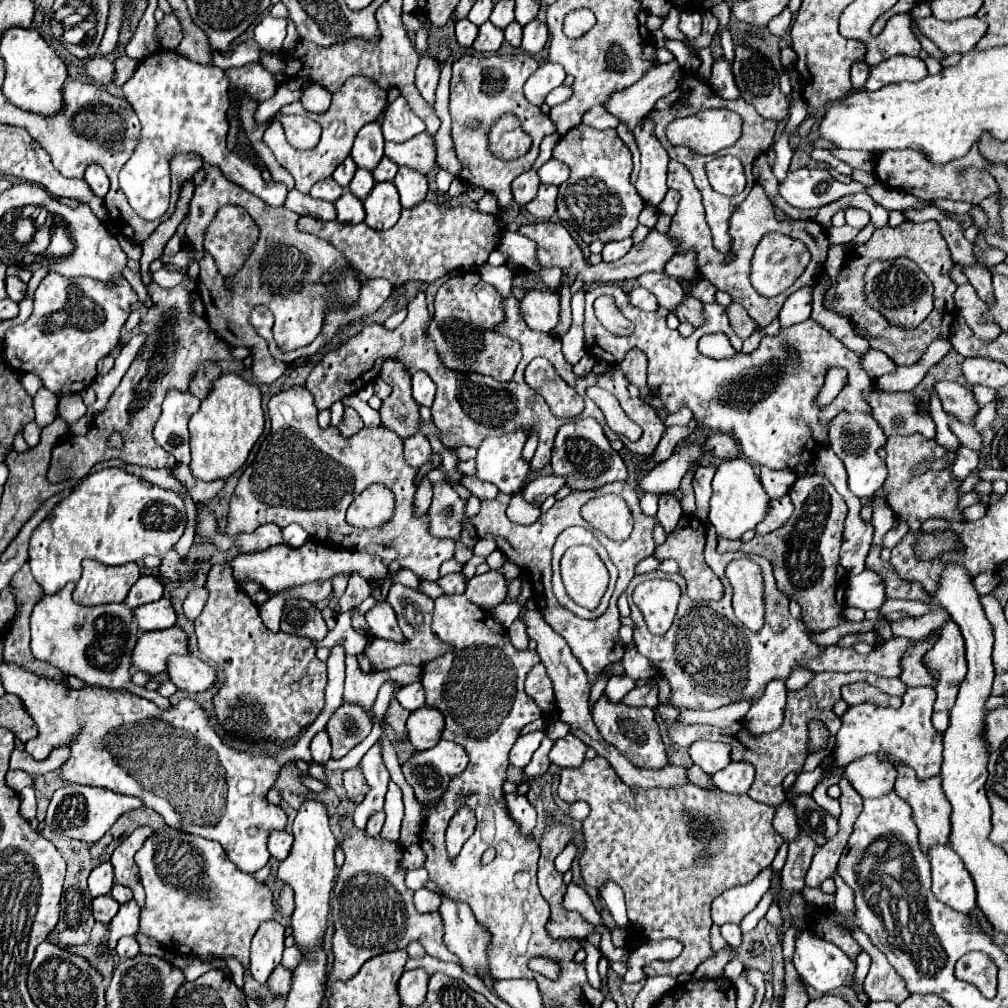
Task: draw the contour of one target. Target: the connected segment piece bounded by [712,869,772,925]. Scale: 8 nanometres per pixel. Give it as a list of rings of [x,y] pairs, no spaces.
[[[764,869],[764,873],[760,873],[754,879],[754,883],[734,887],[718,895],[712,901],[712,921],[716,925],[740,923],[750,911],[756,909],[756,905],[768,891],[770,877],[772,877],[772,869]]]

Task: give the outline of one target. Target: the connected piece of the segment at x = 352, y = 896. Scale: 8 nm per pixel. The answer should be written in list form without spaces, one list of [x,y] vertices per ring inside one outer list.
[[[342,819],[344,839],[340,847],[346,855],[346,861],[338,873],[336,885],[332,889],[332,919],[334,919],[334,969],[327,977],[327,983],[338,979],[350,979],[356,971],[372,957],[402,949],[410,941],[420,941],[430,957],[440,961],[460,963],[456,955],[444,945],[444,929],[438,913],[418,913],[412,895],[404,883],[406,871],[400,869],[402,847],[398,843],[384,843],[380,837],[366,837],[364,831],[358,831],[352,819]]]

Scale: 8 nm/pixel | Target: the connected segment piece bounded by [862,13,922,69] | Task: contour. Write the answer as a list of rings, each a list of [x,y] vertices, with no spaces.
[[[908,13],[894,15],[880,35],[868,35],[868,39],[862,41],[868,45],[868,53],[864,59],[868,69],[876,67],[876,63],[882,63],[884,59],[890,59],[894,55],[918,55],[922,49],[920,41],[912,35]]]

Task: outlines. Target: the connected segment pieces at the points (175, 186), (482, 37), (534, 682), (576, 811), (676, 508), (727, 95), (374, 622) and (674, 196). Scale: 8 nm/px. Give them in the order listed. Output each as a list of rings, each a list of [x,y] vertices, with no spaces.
[[[180,153],[172,159],[172,197],[170,197],[170,207],[164,213],[164,219],[168,219],[174,213],[174,205],[182,183],[188,181],[190,173],[196,173],[198,169],[200,169],[200,155],[196,153]]]
[[[486,21],[482,27],[480,27],[480,33],[474,41],[474,49],[480,51],[480,53],[494,53],[500,49],[500,45],[504,43],[504,31],[494,27],[490,21]]]
[[[538,663],[526,677],[526,693],[540,705],[540,709],[548,715],[556,711],[556,697],[552,691],[552,681],[548,679],[546,667]]]
[[[574,802],[570,804],[570,816],[571,818],[583,821],[590,812],[589,805],[586,802]]]
[[[662,495],[660,503],[658,503],[656,517],[658,517],[658,521],[660,521],[660,525],[664,527],[666,533],[672,533],[676,529],[680,515],[682,515],[682,507],[680,507],[678,499],[672,497],[672,495]]]
[[[726,59],[714,61],[710,85],[712,85],[712,89],[714,89],[722,99],[738,99],[738,97],[740,97],[740,91],[738,91],[736,83],[734,83],[732,69],[730,69],[730,65],[726,63]]]
[[[380,601],[380,607],[372,607],[366,613],[366,621],[372,627],[372,633],[380,639],[392,639],[396,643],[404,643],[404,635],[396,623],[396,613],[386,601]]]
[[[670,189],[660,205],[660,213],[666,213],[666,215],[674,215],[676,209],[678,209],[678,201],[680,201],[680,195],[676,189]]]

